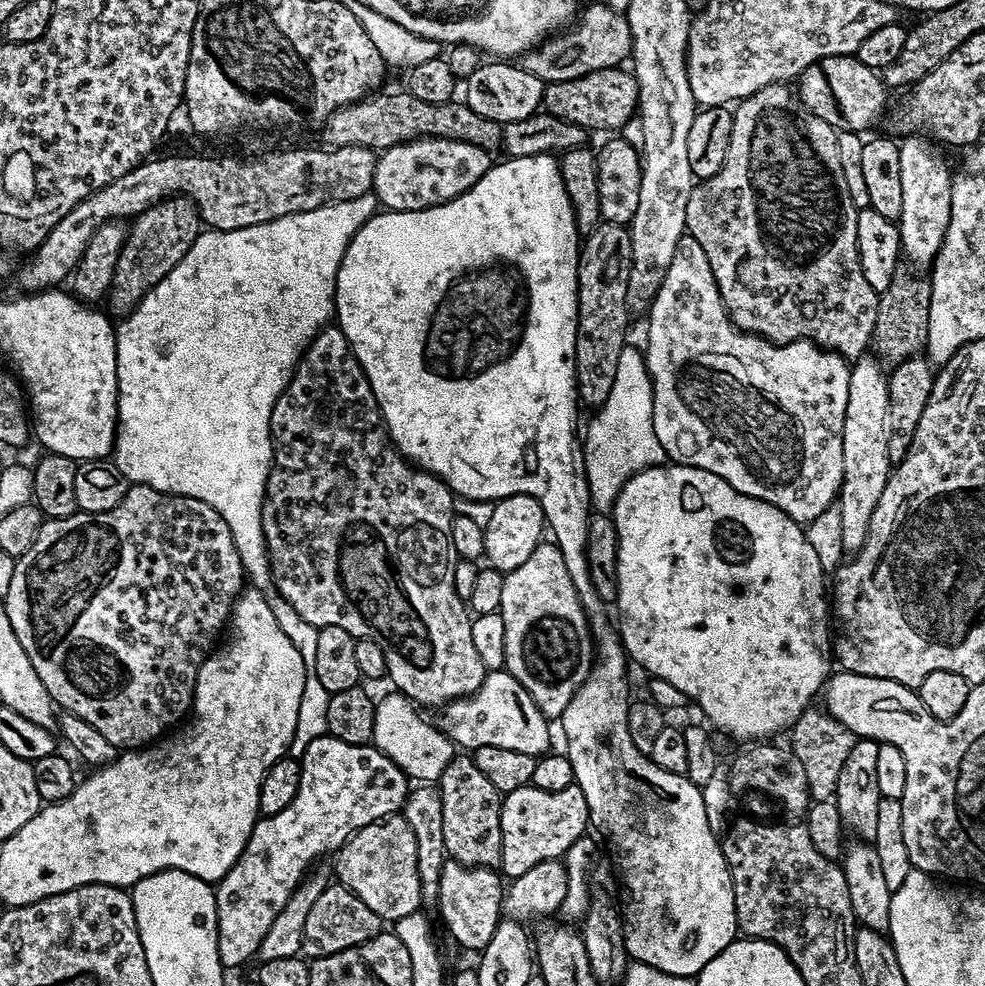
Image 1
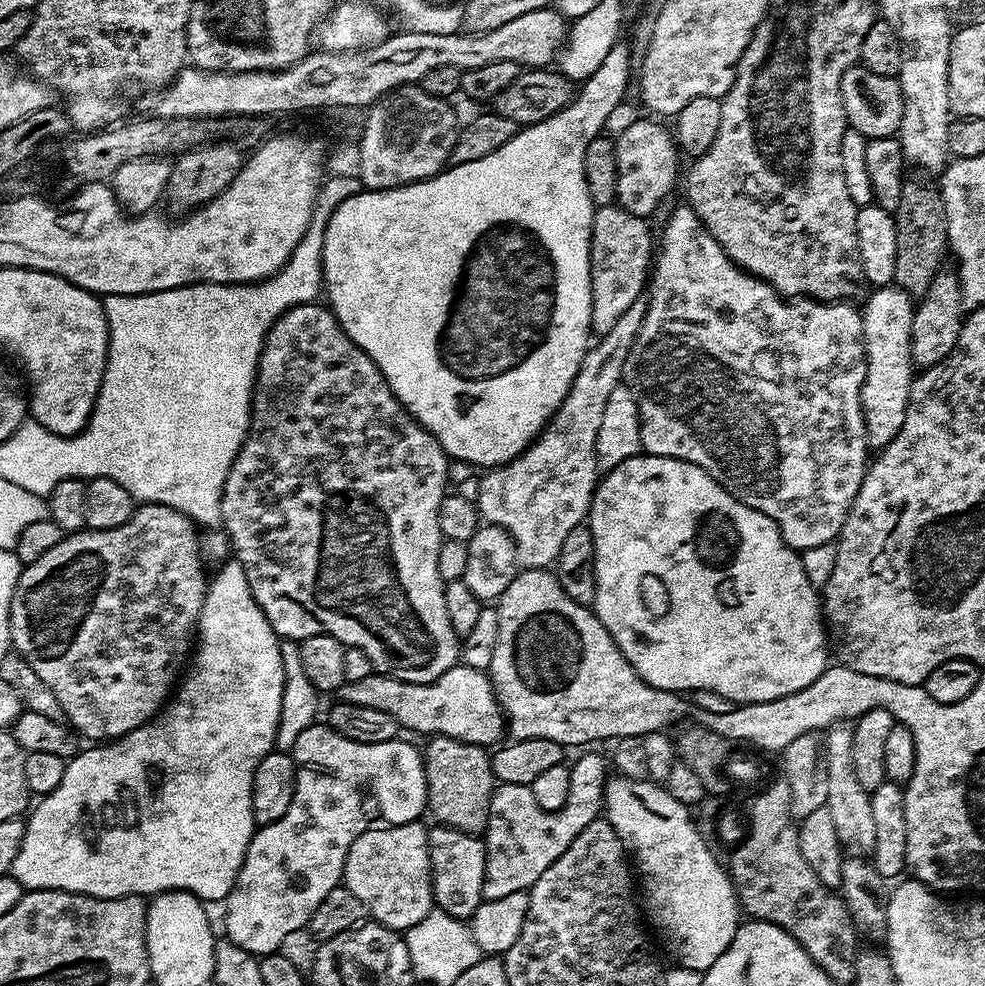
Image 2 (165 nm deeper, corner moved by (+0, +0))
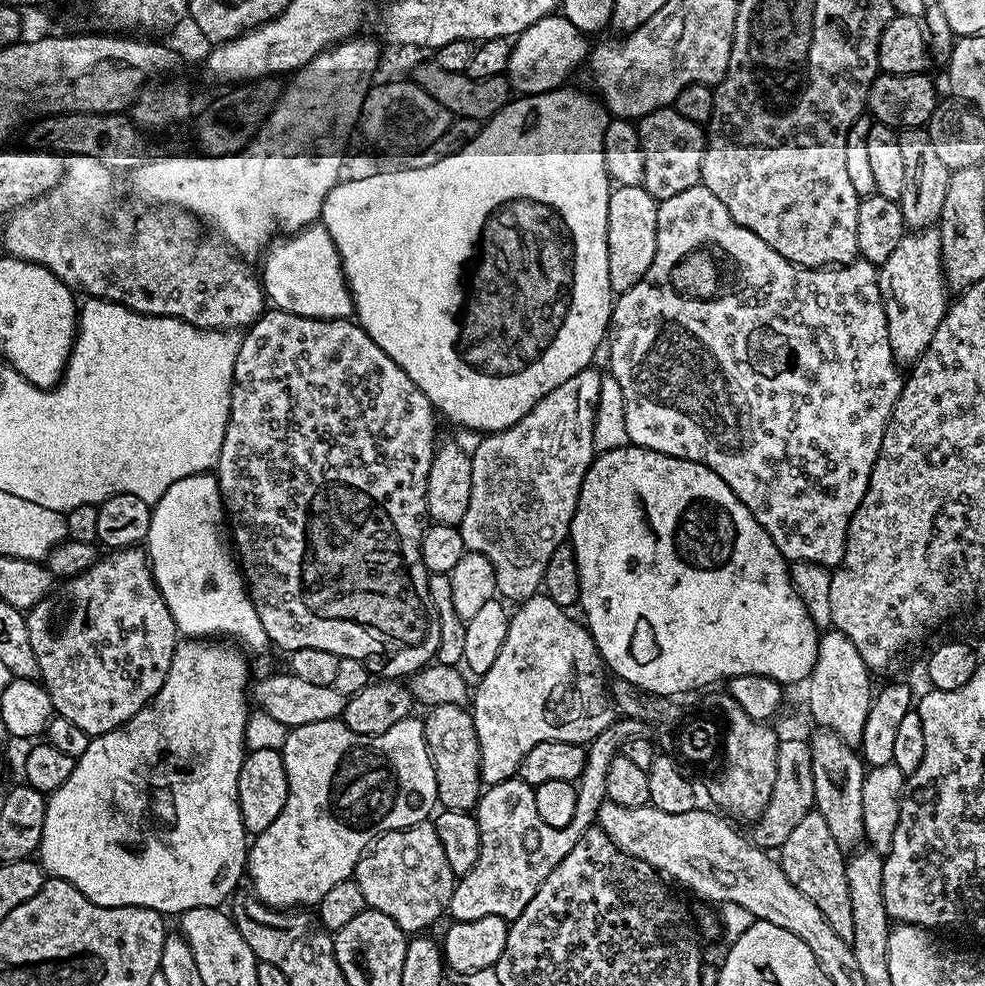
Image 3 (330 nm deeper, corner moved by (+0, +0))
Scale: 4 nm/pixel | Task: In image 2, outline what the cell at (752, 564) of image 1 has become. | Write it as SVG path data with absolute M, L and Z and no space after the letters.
M641 454L626 458L626 462L603 473L596 485L596 492L592 495L586 523L594 538L596 617L600 619L602 626L606 626L618 650L622 650L637 674L650 686L677 694L710 690L714 694L722 694L722 698L732 701L733 705L774 702L774 698L786 698L786 694L794 694L810 686L810 682L818 679L825 668L829 667L830 637L826 631L822 596L812 585L810 578L806 578L800 552L784 541L780 527L769 516L746 506L737 496L731 496L706 470L669 456Z

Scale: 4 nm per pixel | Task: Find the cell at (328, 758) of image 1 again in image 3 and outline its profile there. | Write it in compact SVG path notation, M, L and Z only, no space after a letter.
M415 715L408 716L402 722L390 726L390 730L386 730L386 734L378 734L377 736L354 734L354 730L350 730L344 725L343 719L310 722L306 726L298 726L289 731L282 751L286 774L288 775L286 806L282 806L282 814L278 814L278 818L274 818L274 823L251 841L246 865L247 879L249 881L252 879L251 891L269 908L296 910L301 906L319 905L322 894L329 892L333 886L338 886L338 882L353 879L357 862L360 861L360 857L364 855L366 849L375 841L377 836L384 832L393 832L394 830L409 828L415 824L425 823L437 811L436 779L432 767L432 756L428 752L424 737L424 721Z

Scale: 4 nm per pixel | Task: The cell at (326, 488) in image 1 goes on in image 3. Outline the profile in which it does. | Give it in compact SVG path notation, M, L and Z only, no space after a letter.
M268 310L243 333L234 364L230 418L214 475L220 482L230 539L248 585L248 595L273 645L284 648L285 653L314 646L318 650L330 650L335 656L358 658L376 678L408 678L433 663L438 650L438 614L434 602L430 602L430 573L422 562L420 543L429 523L426 486L438 447L436 420L438 416L432 403L410 382L406 370L351 319L323 320Z

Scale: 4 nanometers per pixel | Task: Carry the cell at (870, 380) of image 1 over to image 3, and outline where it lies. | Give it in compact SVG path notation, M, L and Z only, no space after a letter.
M935 227L904 235L894 246L894 254L879 265L880 293L888 319L890 350L897 364L911 366L930 346L930 338L938 330L940 320L948 311L950 292L944 283L940 257L940 233Z

